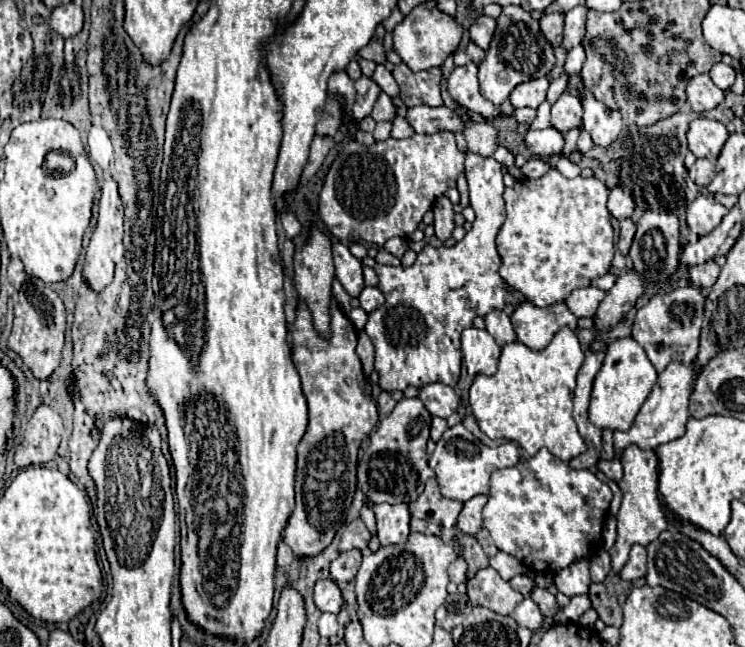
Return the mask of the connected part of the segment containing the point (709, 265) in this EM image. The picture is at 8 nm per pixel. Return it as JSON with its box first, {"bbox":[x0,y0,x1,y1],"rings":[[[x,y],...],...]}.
{"bbox":[689,261,721,289],"rings":[[[707,261],[703,265],[689,269],[689,281],[691,281],[691,285],[695,285],[699,289],[711,289],[715,285],[719,273],[721,273],[721,267],[715,261]]]}

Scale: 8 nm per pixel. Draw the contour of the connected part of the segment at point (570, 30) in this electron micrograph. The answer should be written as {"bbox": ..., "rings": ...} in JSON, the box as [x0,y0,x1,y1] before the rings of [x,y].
{"bbox":[563,5,589,49],"rings":[[[577,5],[565,13],[565,35],[563,35],[565,49],[571,49],[573,45],[579,45],[583,41],[587,11],[589,11],[587,5]]]}

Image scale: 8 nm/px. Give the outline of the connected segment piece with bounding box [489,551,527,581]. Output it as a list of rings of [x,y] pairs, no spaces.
[[[499,551],[495,557],[491,557],[489,563],[491,563],[491,567],[493,567],[505,581],[509,581],[509,579],[513,579],[515,575],[521,575],[521,573],[527,571],[525,565],[519,563],[519,559],[515,559],[513,555],[501,553],[501,551]]]

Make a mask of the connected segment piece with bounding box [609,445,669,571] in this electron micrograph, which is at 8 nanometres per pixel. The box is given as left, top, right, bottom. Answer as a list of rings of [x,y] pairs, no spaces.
[[[629,445],[621,453],[621,465],[623,465],[623,479],[619,483],[621,493],[623,493],[623,503],[617,513],[617,541],[613,549],[609,551],[611,555],[611,567],[613,571],[619,571],[627,559],[631,545],[649,545],[659,537],[661,531],[669,527],[667,515],[663,511],[659,493],[657,493],[657,455],[655,451],[641,451],[635,445]]]

